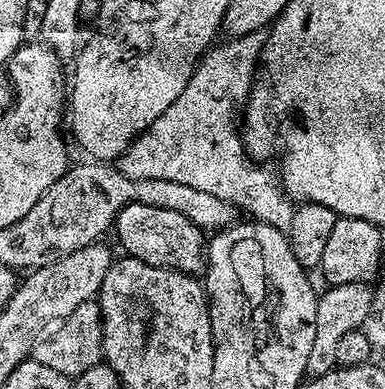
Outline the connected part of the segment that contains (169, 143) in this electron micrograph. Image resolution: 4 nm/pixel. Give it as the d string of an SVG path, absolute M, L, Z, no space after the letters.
M257 30L248 36L240 36L223 41L223 46L215 45L202 55L202 61L194 69L188 80L188 88L172 100L168 112L160 116L145 132L127 148L116 165L129 178L140 180L176 180L180 184L198 186L200 192L220 196L238 207L243 215L255 222L263 222L272 228L289 231L294 215L295 203L282 188L279 175L269 170L269 165L255 164L248 157L240 133L240 111L250 97L250 87L254 85L256 71L260 66L262 49L266 43L266 30Z

